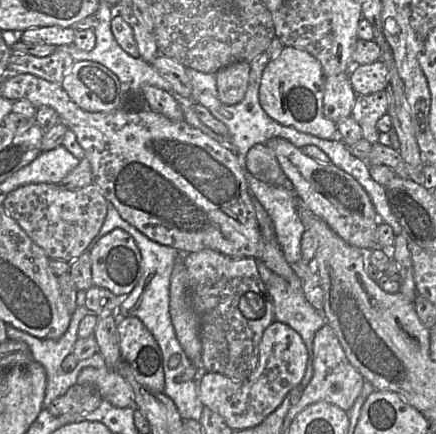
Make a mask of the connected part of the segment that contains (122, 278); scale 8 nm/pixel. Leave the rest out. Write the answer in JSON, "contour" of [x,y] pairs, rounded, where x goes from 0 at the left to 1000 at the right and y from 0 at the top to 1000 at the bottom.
{"contour":[[[264,525],[234,544],[204,581],[211,657],[248,666],[266,682],[291,682],[323,638],[323,585],[298,539]]]}

